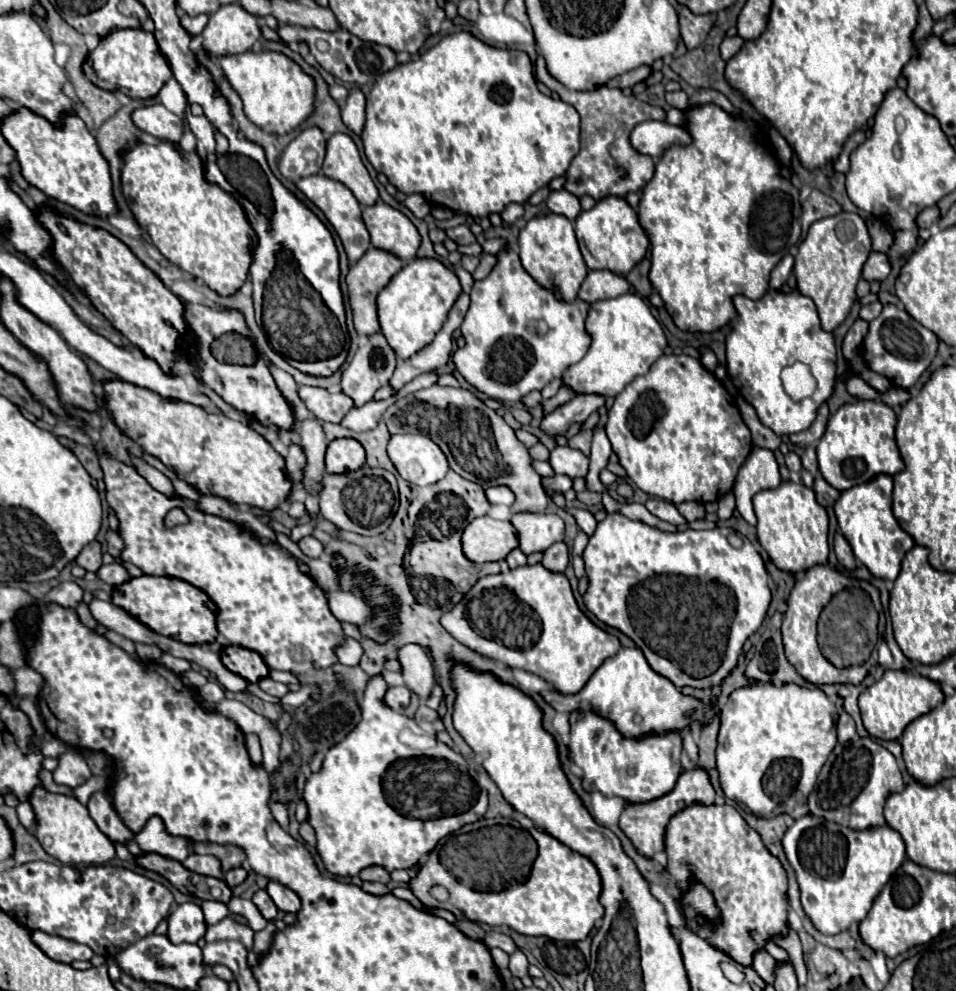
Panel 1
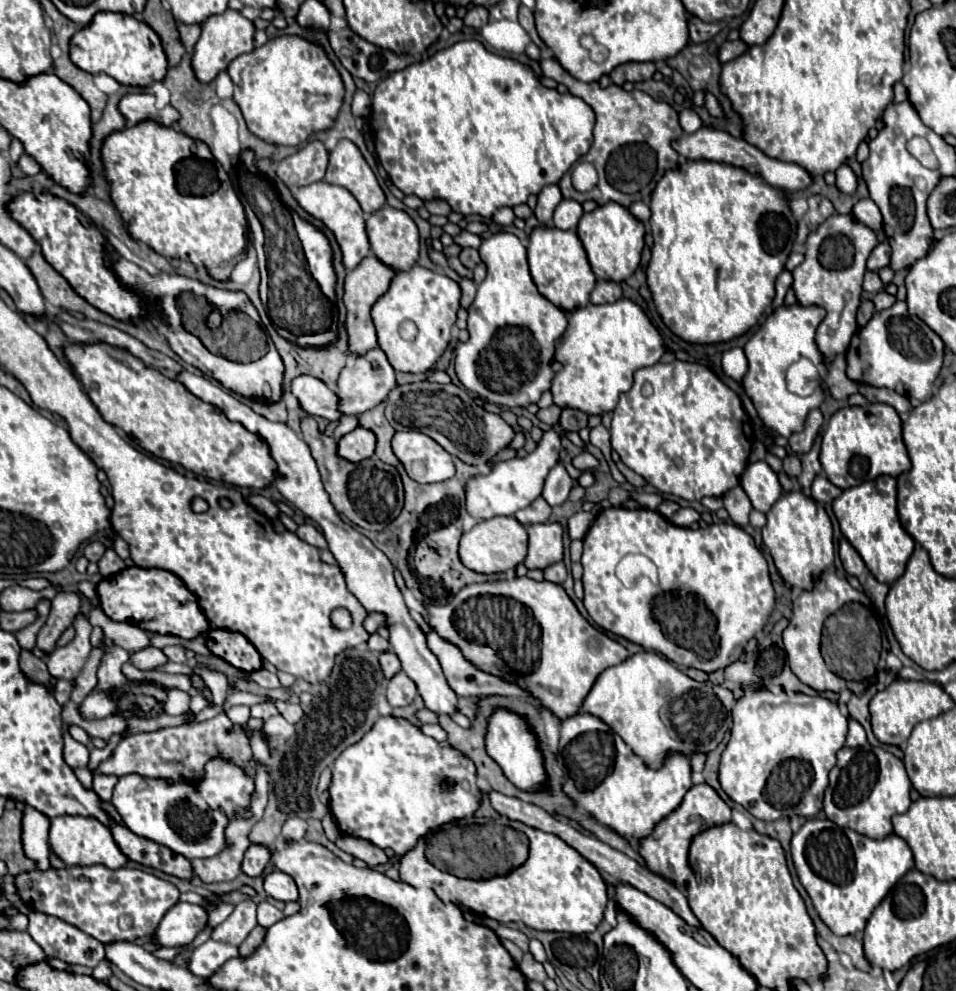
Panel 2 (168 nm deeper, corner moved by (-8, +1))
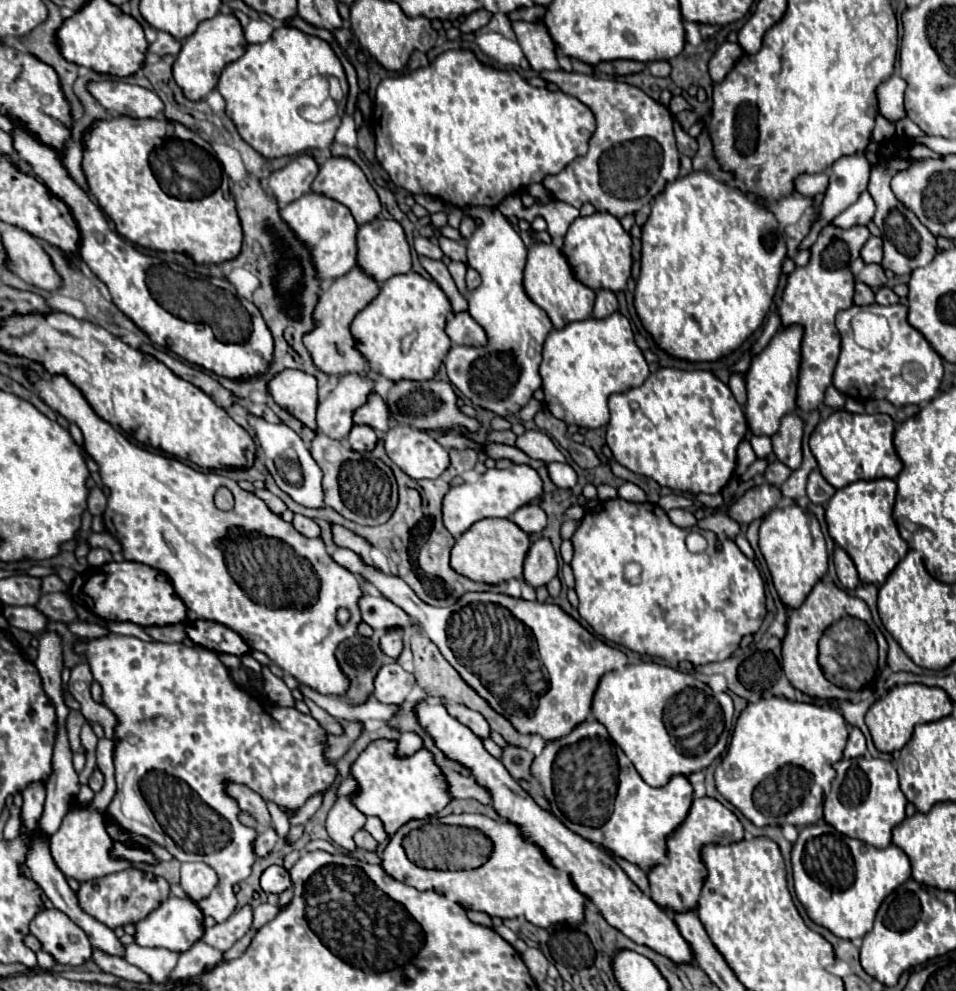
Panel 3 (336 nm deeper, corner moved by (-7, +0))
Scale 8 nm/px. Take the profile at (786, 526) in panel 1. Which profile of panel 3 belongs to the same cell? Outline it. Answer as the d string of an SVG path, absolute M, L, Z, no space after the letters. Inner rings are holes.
M789 505L781 511L771 511L763 517L759 529L759 549L769 567L773 585L785 607L799 607L813 585L827 573L827 547L821 527L813 515L807 515L801 507Z

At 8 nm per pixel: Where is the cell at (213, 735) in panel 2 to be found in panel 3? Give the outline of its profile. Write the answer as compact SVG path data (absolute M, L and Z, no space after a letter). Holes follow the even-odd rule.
M231 783L227 789L229 789L229 795L237 799L239 807L255 817L255 821L259 823L261 829L267 829L271 825L271 815L267 811L267 803L257 793L253 793L245 785L237 785L237 783Z

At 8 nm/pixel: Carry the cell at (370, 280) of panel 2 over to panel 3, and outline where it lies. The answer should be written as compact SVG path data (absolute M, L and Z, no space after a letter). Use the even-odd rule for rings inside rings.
M353 267L347 275L335 279L331 287L319 295L319 301L313 311L315 327L313 331L303 335L303 345L307 347L317 369L335 377L343 377L347 373L359 375L367 371L367 361L355 349L355 339L349 331L349 325L355 319L355 315L377 297L377 293L379 293L379 285L371 277L367 277L359 267Z

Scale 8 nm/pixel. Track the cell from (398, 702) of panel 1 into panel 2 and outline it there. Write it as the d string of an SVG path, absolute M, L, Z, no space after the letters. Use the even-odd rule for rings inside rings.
M398 672L386 686L386 698L388 698L388 704L398 708L398 706L408 706L412 704L412 700L416 698L416 684L404 674L404 672Z

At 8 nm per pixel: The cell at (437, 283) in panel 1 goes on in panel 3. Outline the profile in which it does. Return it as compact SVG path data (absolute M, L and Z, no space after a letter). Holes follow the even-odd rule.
M415 271L393 275L381 285L379 295L355 315L351 335L355 335L355 343L359 343L359 351L363 351L371 373L379 373L391 381L427 381L435 377L451 347L445 333L449 311L451 303L435 281L427 281ZM409 333L415 333L415 339L409 347L403 347L403 337Z

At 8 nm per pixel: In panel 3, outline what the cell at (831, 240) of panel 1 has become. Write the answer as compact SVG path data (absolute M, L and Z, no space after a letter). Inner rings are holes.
M827 225L817 241L811 247L811 259L805 267L797 267L785 285L779 317L781 327L801 325L803 327L803 343L801 343L801 365L799 365L799 391L797 391L797 407L807 413L815 411L823 403L825 389L831 385L833 369L837 365L837 357L841 351L841 339L835 327L837 311L849 309L853 305L855 293L855 277L849 269L849 261L859 257L861 247L871 237L865 225L855 225L851 229L839 229Z

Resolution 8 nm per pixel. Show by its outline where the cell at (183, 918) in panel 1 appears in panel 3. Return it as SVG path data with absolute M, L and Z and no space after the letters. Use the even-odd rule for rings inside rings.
M169 897L163 901L151 915L135 923L135 943L141 947L163 947L175 953L183 953L191 949L195 941L199 941L203 935L203 913L199 911L197 903L191 899L181 897Z

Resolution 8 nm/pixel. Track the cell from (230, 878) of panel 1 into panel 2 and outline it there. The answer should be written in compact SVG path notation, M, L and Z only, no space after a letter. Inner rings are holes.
M252 844L246 854L244 854L244 860L242 860L242 872L246 876L260 876L264 866L268 864L270 860L270 850L266 846L260 846L260 844Z

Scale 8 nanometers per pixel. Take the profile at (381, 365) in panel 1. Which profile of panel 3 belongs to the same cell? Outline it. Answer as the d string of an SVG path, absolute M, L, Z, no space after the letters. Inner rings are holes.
M343 375L337 387L327 395L327 399L317 407L317 425L319 431L331 439L345 439L353 427L353 411L367 401L367 395L373 391L373 381L365 381L361 375Z

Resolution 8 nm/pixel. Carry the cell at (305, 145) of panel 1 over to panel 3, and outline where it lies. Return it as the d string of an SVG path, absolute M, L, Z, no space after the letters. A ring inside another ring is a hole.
M297 155L289 165L269 175L269 191L279 205L287 205L311 191L317 171L319 167L311 155Z

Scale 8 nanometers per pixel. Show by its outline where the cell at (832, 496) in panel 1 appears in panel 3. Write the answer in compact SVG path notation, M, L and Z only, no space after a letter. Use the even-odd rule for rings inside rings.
M817 469L811 471L809 481L807 481L807 495L809 495L811 503L825 505L833 497L833 493L835 493L835 489L821 477L821 473Z

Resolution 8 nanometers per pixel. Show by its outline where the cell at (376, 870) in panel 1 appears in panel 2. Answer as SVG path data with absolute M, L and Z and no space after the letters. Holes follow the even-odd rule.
M338 836L336 846L342 848L344 852L352 854L354 858L364 860L370 868L388 864L388 856L384 854L384 850L380 850L378 846L374 846L366 840L360 840L360 838L354 838L354 836Z

